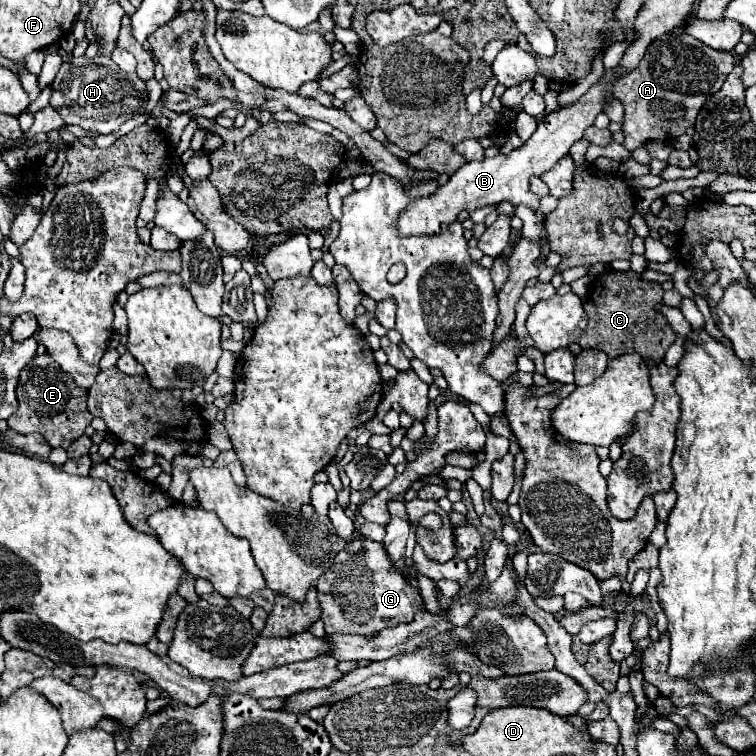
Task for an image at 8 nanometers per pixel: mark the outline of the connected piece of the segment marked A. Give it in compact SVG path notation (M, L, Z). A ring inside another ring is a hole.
M666 33L652 41L640 65L612 81L612 95L624 105L624 147L634 151L646 141L680 137L694 125L702 103L722 87L732 67L732 53L710 49L688 33Z

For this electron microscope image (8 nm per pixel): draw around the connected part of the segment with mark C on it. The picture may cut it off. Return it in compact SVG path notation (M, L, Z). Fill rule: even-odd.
M606 271L594 279L594 291L584 303L588 313L588 329L578 339L584 349L604 351L610 359L626 353L640 353L646 365L660 365L668 347L674 343L676 333L670 323L654 309L662 303L662 285L642 279L634 271Z

